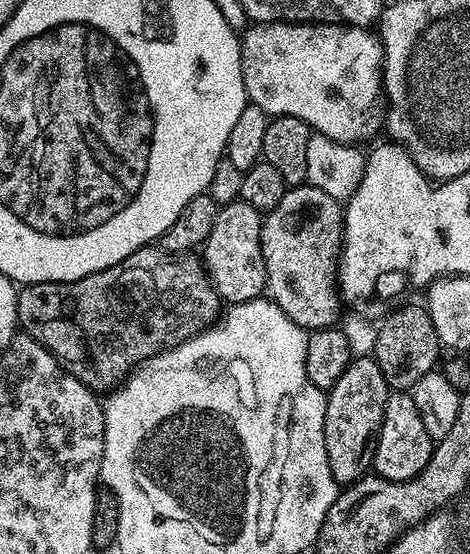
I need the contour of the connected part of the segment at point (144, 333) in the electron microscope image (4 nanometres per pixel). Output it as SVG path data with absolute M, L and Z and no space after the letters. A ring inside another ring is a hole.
M149 245L140 247L134 254L126 257L118 265L107 267L106 270L99 271L98 273L90 273L73 283L29 283L21 286L16 296L17 324L32 338L37 339L75 379L82 381L82 385L86 385L91 391L97 393L111 392L119 387L123 380L128 378L132 368L140 366L151 355L157 355L159 351L166 351L178 343L184 343L192 336L200 334L201 331L213 326L217 322L218 316L222 311L222 306L220 307L221 292L214 286L203 262L199 258L192 258L196 257L188 253L172 255L169 251L160 250L159 246Z

